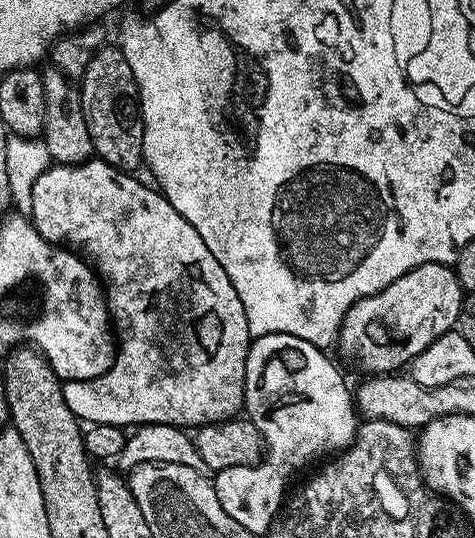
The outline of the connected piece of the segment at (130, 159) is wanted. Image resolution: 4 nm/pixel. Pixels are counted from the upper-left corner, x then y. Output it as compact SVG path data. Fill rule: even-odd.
M105 44L94 53L79 86L81 109L95 155L122 171L134 172L143 163L143 118L138 84L121 47Z

